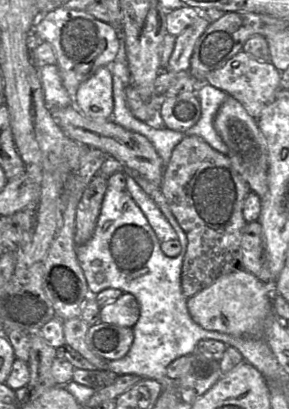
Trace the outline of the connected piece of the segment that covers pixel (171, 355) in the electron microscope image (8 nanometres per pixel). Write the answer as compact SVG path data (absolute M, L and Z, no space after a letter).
M127 167L123 173L131 176L154 200L177 233L181 251L175 257L166 256L146 216L128 192L107 187L94 234L87 243L76 246L76 256L84 272L89 295L95 295L107 288L119 289L131 293L140 308L139 319L132 327L134 339L128 353L121 359L107 361L107 370L118 376L133 374L141 379L165 381L168 365L181 356L192 354L199 341L204 339L218 340L235 347L243 355L245 362L251 365L253 361L258 361L258 357L262 357L262 353L271 351L262 335L233 336L206 330L192 319L187 308L188 299L181 287L182 263L188 243L186 233L173 216L159 186Z

